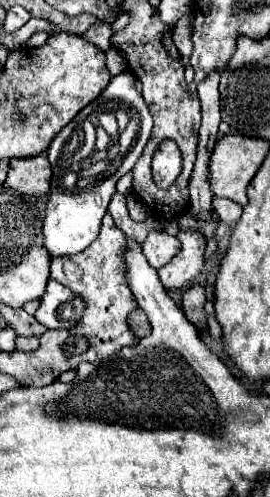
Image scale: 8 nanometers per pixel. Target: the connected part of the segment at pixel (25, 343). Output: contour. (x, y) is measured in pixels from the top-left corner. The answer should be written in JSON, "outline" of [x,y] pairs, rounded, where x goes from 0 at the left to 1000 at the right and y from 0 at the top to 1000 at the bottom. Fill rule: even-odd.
{"outline":[[[59,676],[59,704],[74,708],[126,708],[141,700],[141,680],[89,680],[89,676]]]}

